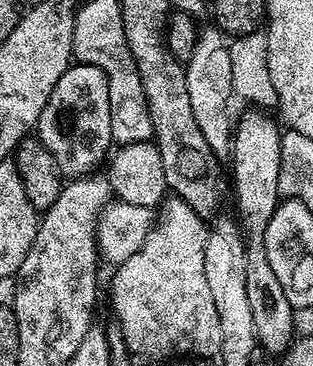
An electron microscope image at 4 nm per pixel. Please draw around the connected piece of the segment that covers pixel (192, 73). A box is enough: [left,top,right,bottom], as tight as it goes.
[185,25,235,161]

